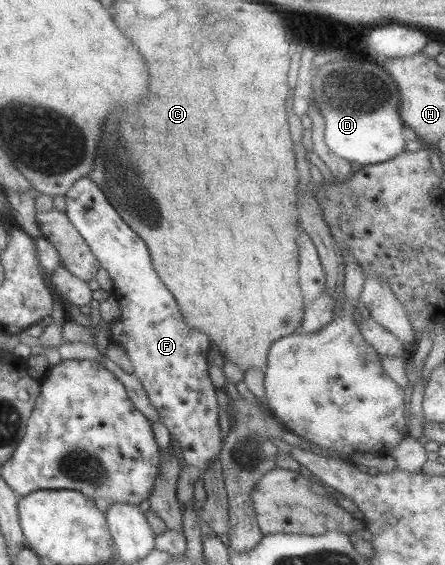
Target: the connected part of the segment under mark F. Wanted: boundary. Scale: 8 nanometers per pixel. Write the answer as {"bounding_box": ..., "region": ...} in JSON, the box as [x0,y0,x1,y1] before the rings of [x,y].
{"bounding_box":[64,177,222,472],"region":[[[81,177],[71,183],[64,195],[64,214],[113,280],[112,294],[120,305],[118,317],[108,323],[99,321],[93,328],[95,331],[106,328],[108,341],[123,347],[133,367],[133,377],[143,387],[170,437],[179,443],[185,465],[207,472],[222,445],[217,393],[208,375],[207,353],[211,343],[207,335],[183,321],[173,295],[163,287],[151,265],[145,243],[119,217],[95,182]]]}

